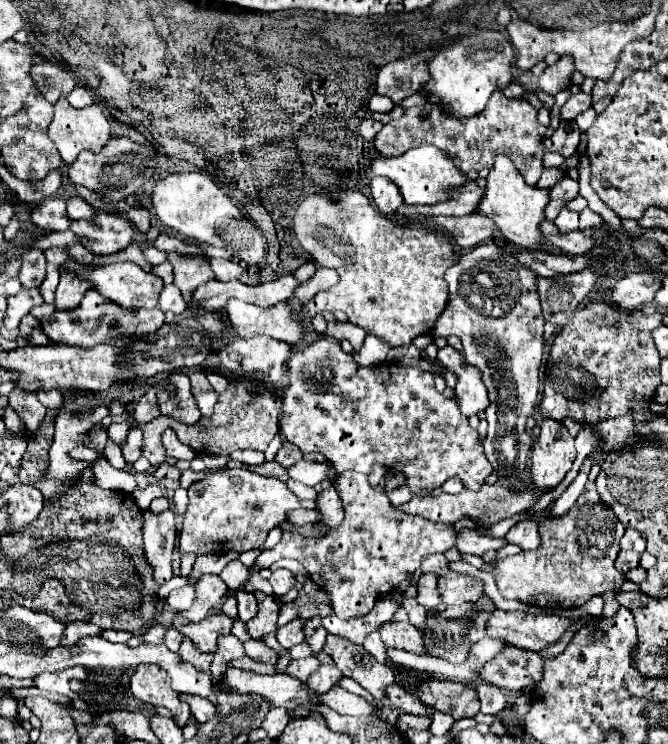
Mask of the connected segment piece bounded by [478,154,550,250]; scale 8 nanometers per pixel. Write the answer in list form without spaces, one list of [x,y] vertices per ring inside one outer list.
[[[496,156],[494,168],[486,178],[486,194],[478,204],[478,212],[492,218],[502,232],[502,236],[522,250],[540,250],[544,244],[544,236],[540,234],[540,222],[546,220],[544,208],[550,202],[548,190],[540,190],[536,186],[528,186],[520,172],[506,156]]]

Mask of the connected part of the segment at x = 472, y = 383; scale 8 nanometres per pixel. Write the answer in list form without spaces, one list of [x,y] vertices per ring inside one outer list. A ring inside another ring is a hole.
[[[444,346],[438,350],[438,360],[458,376],[458,384],[454,388],[456,402],[464,416],[472,416],[482,412],[488,406],[488,390],[480,378],[480,372],[474,370],[452,346]]]

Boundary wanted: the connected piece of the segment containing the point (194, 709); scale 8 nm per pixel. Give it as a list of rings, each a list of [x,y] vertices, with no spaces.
[[[182,694],[182,698],[190,704],[191,714],[202,724],[208,722],[208,718],[216,716],[216,706],[208,698],[192,696],[192,694]]]

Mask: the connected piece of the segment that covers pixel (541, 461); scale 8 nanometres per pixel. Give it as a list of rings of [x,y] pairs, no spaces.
[[[544,418],[540,422],[540,428],[542,432],[532,446],[530,472],[534,484],[540,490],[550,490],[558,486],[564,480],[566,472],[572,468],[576,448],[574,438],[560,422]]]

